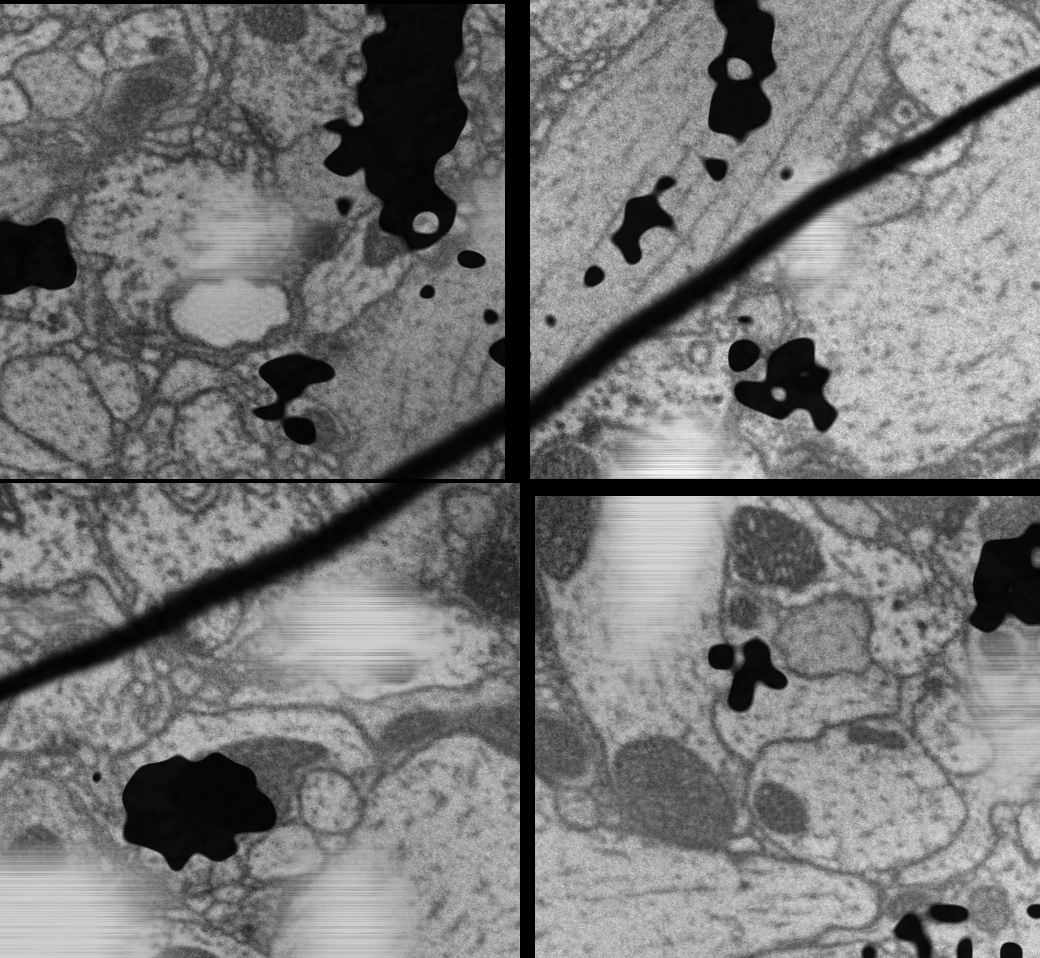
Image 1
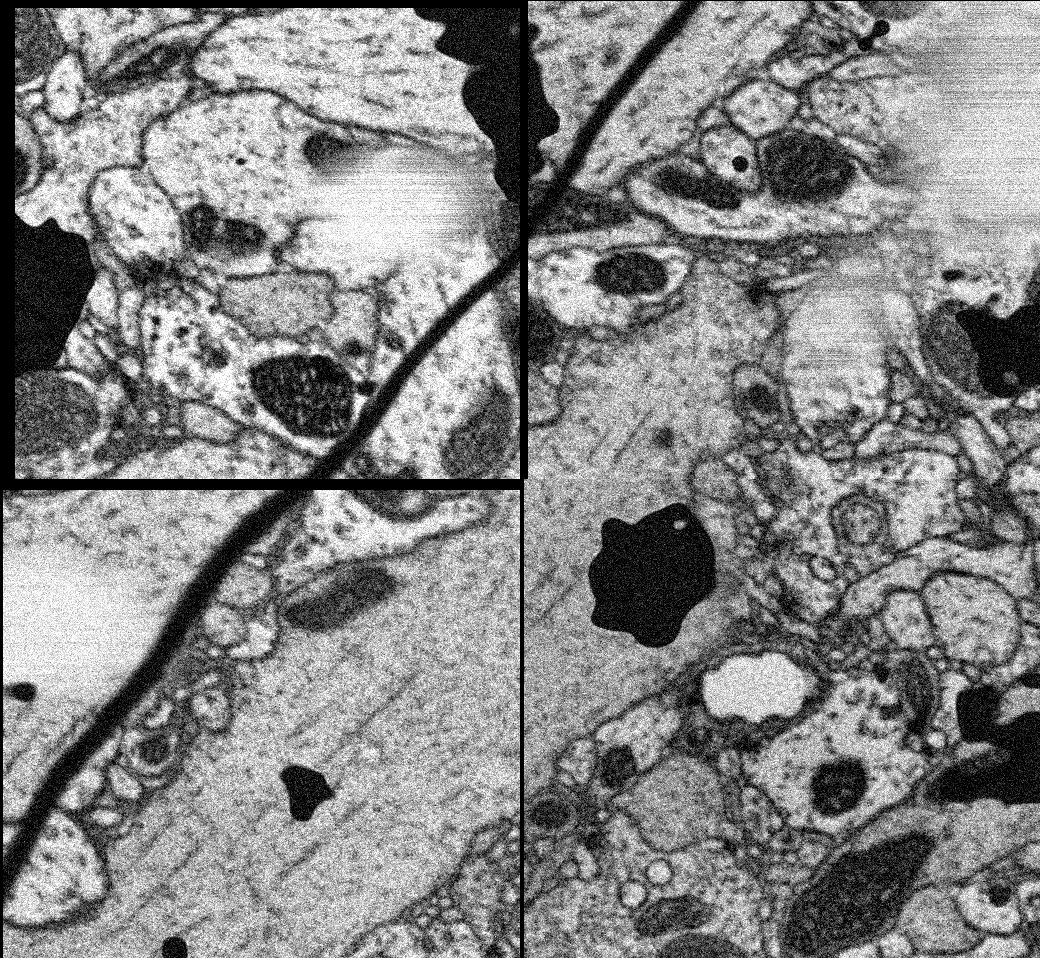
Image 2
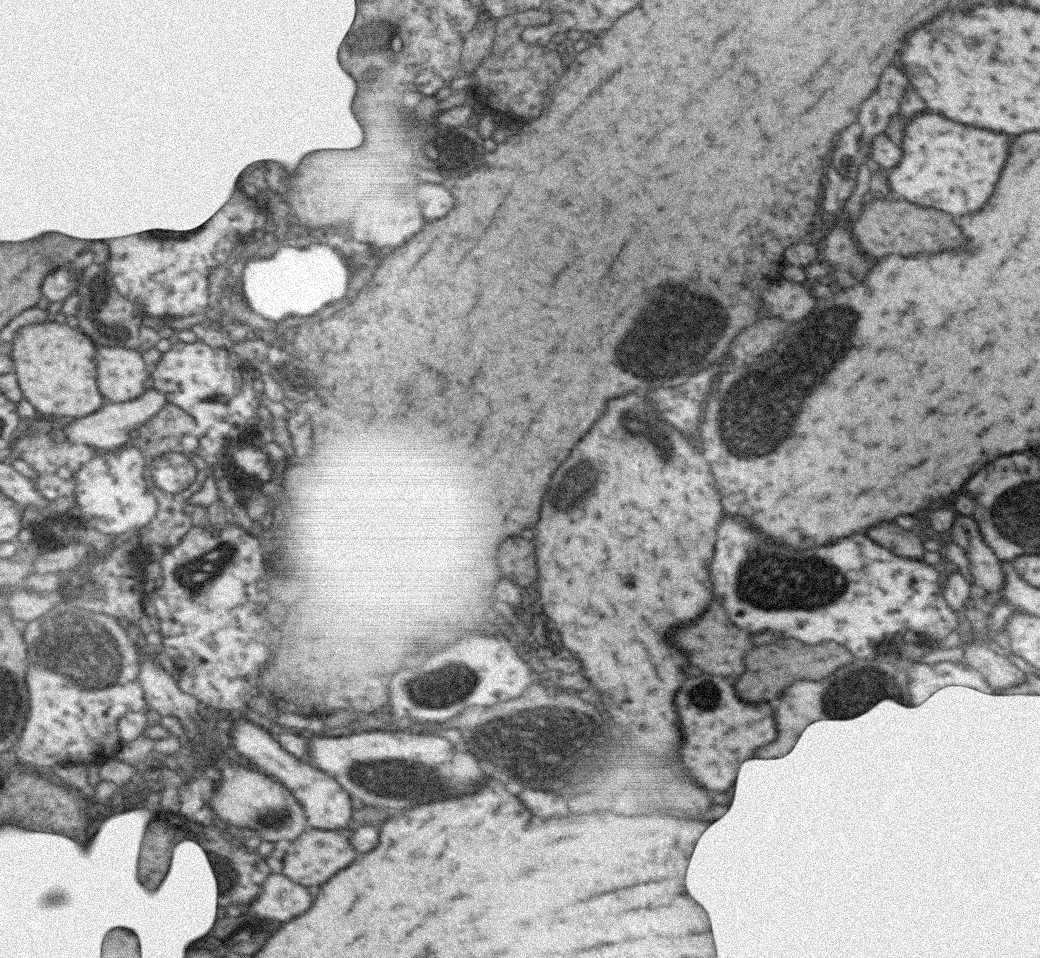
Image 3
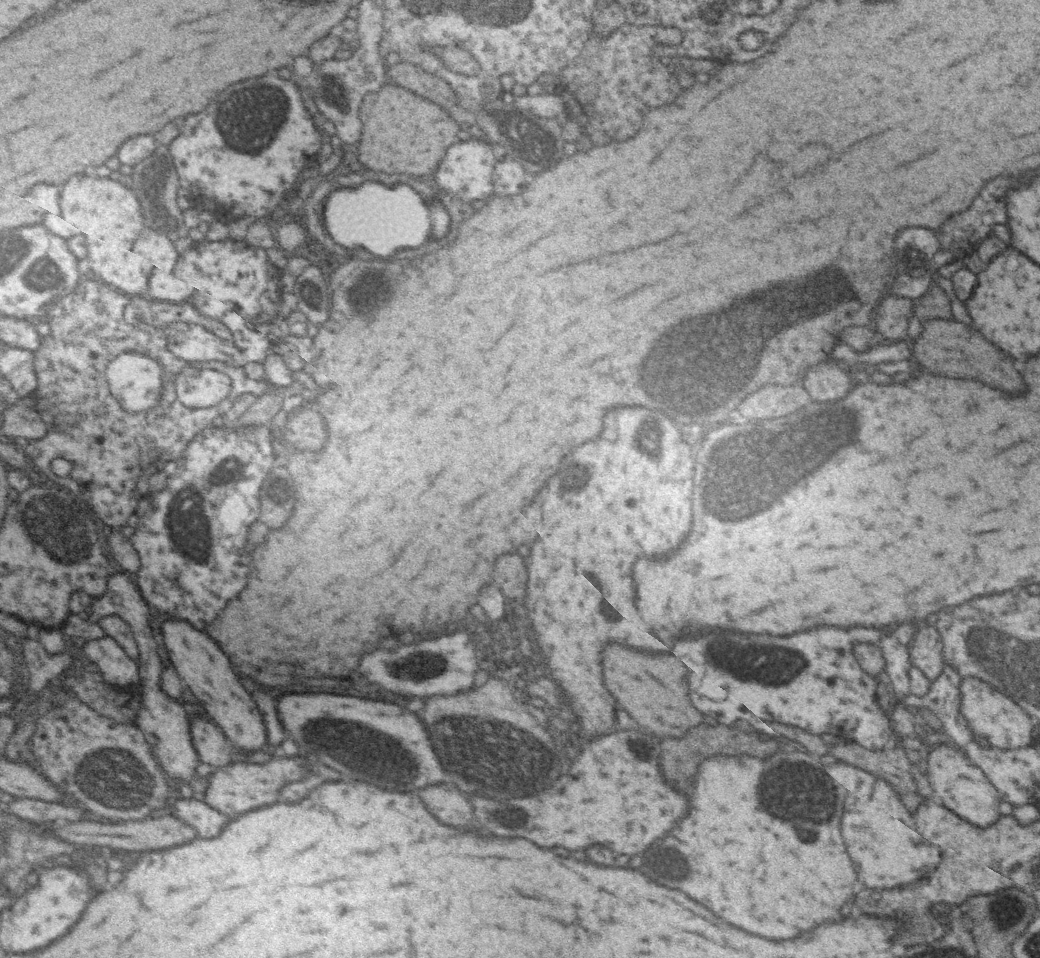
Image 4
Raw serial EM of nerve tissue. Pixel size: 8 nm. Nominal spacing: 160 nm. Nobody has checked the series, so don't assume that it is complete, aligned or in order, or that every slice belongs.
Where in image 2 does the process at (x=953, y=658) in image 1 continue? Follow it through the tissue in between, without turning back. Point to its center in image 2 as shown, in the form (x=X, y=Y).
(x=130, y=299)

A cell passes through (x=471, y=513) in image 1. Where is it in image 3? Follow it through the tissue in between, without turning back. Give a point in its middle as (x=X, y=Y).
(x=515, y=559)

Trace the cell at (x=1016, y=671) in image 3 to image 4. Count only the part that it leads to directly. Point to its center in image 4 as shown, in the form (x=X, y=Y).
(x=892, y=764)

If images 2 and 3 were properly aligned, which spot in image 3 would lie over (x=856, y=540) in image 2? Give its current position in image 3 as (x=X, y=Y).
(x=177, y=443)

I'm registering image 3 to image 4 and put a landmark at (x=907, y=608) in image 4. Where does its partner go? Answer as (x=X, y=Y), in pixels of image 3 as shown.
(x=941, y=495)

